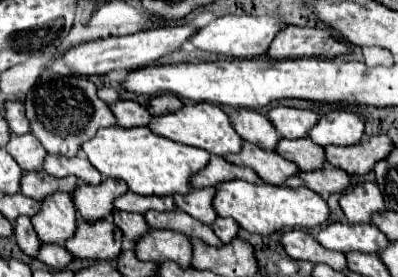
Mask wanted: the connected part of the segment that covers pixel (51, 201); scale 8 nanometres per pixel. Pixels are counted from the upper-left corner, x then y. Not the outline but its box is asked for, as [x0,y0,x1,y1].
[32,192,76,244]

